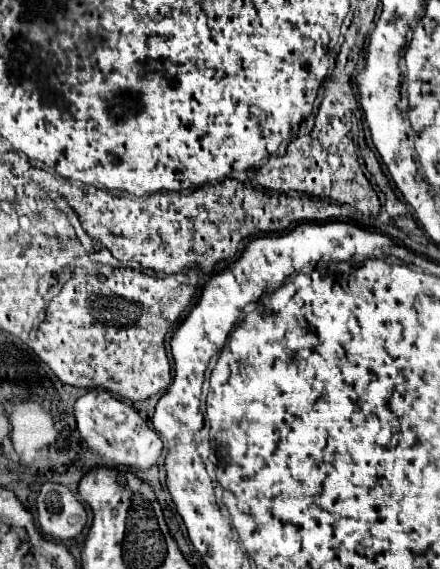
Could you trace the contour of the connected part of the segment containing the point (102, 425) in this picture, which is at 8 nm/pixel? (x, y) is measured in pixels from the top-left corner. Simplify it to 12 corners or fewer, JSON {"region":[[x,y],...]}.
{"region":[[105,389],[75,401],[77,429],[109,467],[145,471],[159,435]]}

